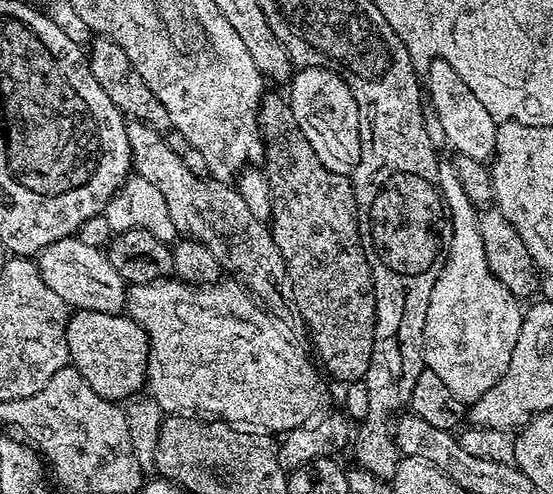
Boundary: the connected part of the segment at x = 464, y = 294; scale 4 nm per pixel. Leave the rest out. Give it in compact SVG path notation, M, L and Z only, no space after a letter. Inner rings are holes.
M439 163L439 182L453 217L453 237L449 260L427 310L425 363L428 371L439 374L447 390L468 406L483 398L503 378L519 338L523 308L487 266L487 250L483 248L477 221L479 209L467 198L452 163Z

